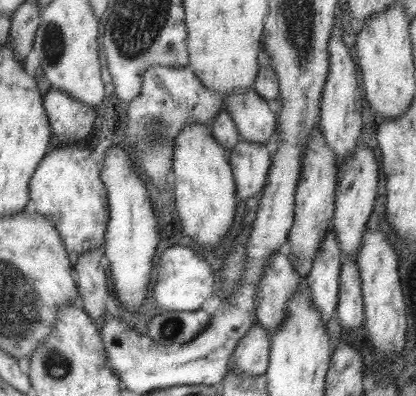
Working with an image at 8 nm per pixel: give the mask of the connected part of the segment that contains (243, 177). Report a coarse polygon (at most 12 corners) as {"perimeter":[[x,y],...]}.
{"perimeter":[[243,138],[230,150],[238,198],[267,184],[270,146]]}

